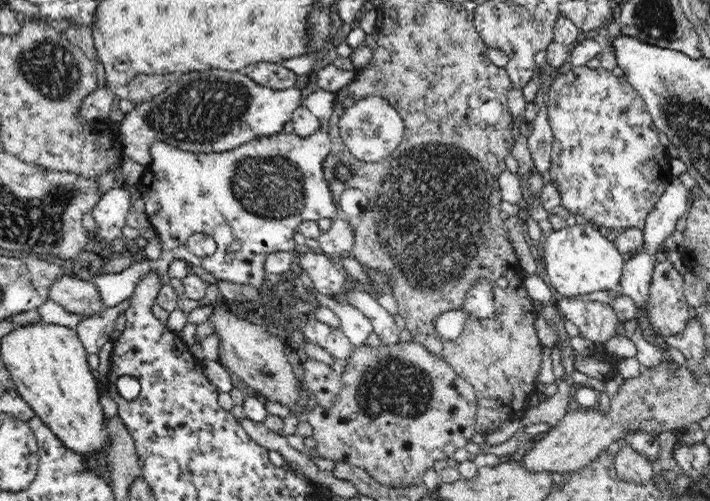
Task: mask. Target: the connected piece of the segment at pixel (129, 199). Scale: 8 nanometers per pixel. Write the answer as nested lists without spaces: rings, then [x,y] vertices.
[[[116,188],[105,192],[101,197],[96,206],[92,210],[92,217],[97,223],[97,233],[105,240],[110,242],[116,240],[116,238],[123,237],[122,231],[126,227],[126,216],[130,213],[130,206],[133,204],[135,193],[132,188]]]

